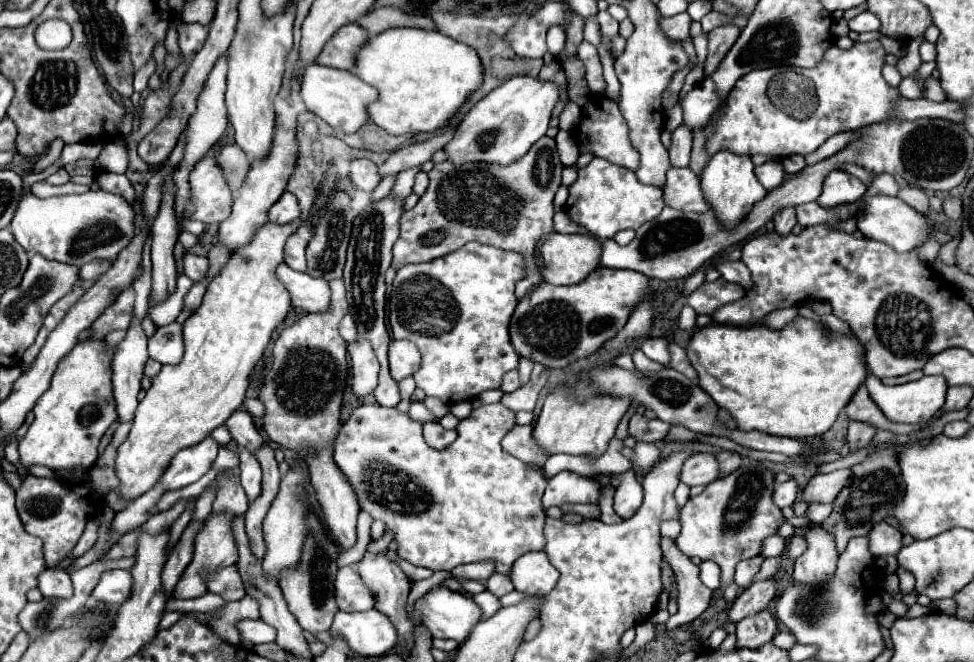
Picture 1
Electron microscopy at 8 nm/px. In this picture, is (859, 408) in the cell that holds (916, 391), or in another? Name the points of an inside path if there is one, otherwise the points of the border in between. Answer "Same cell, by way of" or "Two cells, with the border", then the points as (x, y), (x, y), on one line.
Two cells, with the border (864, 385), (867, 387), (871, 400), (883, 412), (884, 417), (888, 418), (888, 421), (916, 425), (918, 427)

